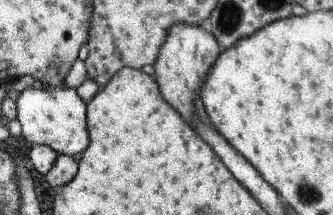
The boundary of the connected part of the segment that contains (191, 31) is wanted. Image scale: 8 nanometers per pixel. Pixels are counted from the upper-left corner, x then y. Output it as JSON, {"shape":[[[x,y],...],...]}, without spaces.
{"shape":[[[186,24],[173,25],[159,49],[159,54],[153,63],[153,79],[164,101],[172,109],[176,109],[180,113],[179,116],[184,119],[184,123],[189,126],[193,123],[196,114],[194,97],[199,93],[205,77],[221,52],[217,41],[205,26],[187,26]]]}

